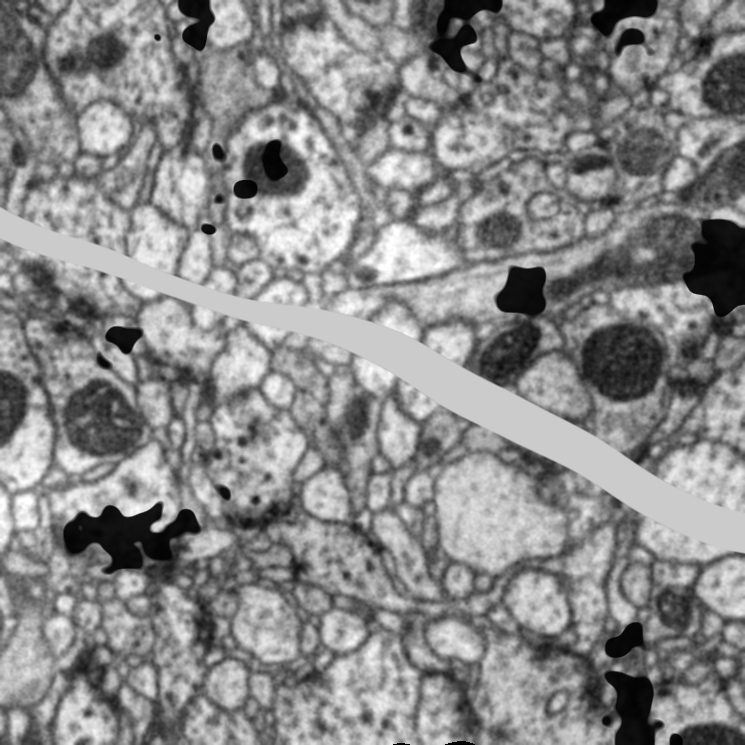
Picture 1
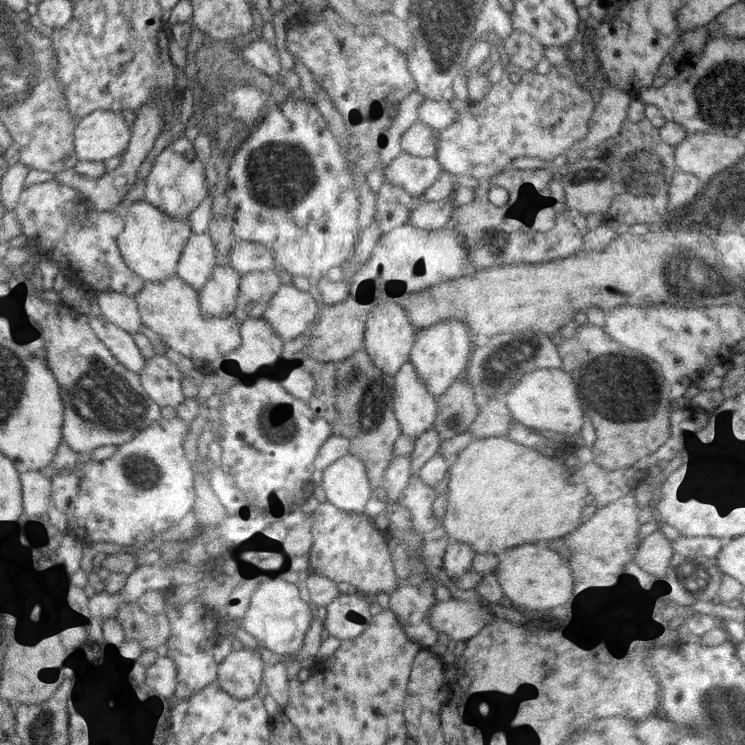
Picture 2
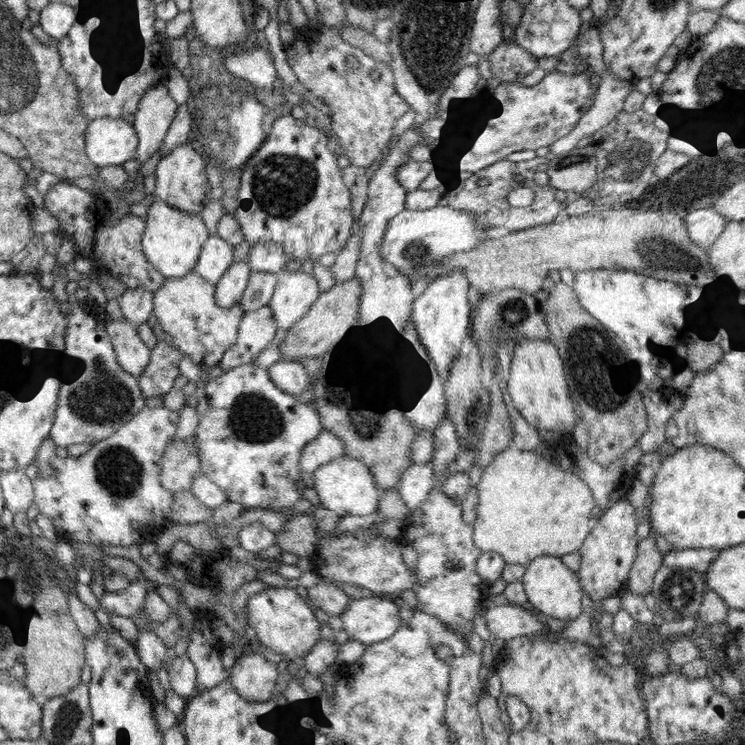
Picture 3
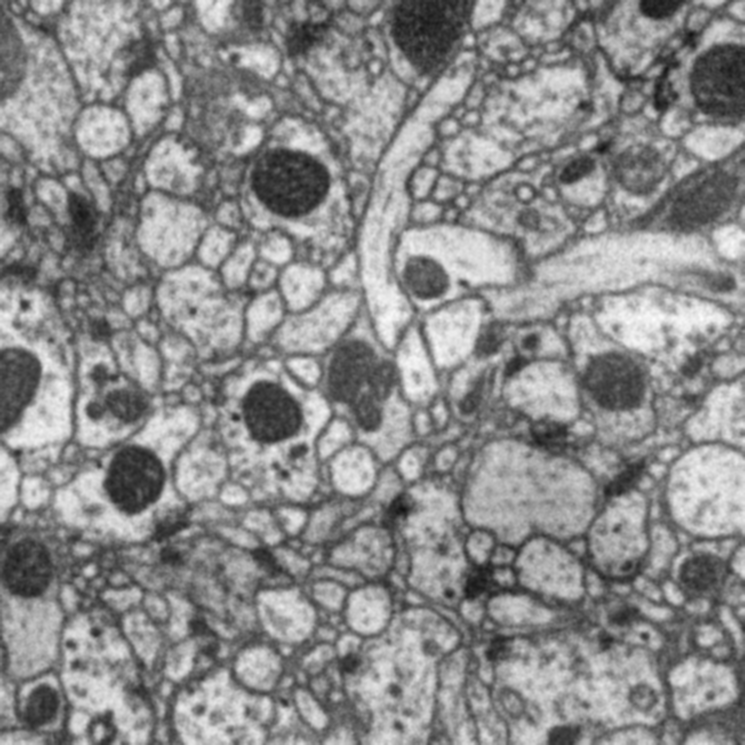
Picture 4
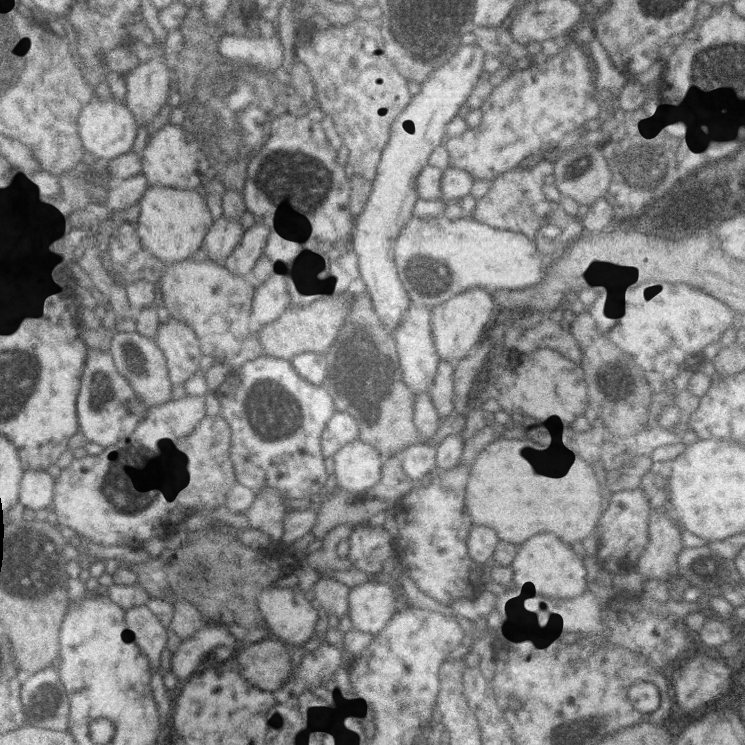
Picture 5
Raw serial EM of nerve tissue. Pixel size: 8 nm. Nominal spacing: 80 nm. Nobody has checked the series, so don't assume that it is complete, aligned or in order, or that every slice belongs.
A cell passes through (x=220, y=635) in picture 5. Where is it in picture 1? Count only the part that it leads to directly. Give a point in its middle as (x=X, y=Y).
(x=144, y=678)

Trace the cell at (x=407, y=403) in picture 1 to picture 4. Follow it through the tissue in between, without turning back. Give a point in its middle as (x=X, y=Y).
(x=453, y=332)

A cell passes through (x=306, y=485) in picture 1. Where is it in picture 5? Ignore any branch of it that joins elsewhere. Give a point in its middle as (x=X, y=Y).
(x=358, y=467)

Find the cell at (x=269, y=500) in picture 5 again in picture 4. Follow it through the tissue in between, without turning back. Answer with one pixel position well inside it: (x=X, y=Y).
(x=263, y=522)

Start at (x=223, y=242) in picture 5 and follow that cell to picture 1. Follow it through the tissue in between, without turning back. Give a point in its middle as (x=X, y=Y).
(x=196, y=264)

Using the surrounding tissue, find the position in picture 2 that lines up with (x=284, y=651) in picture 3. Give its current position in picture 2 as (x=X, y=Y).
(x=277, y=644)

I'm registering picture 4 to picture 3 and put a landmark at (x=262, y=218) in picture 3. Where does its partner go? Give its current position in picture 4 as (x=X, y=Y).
(x=261, y=211)

